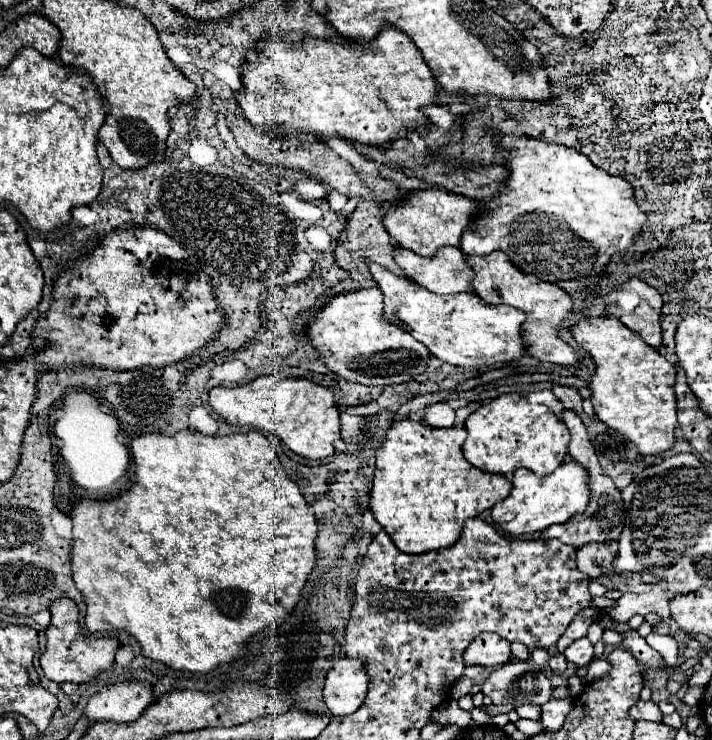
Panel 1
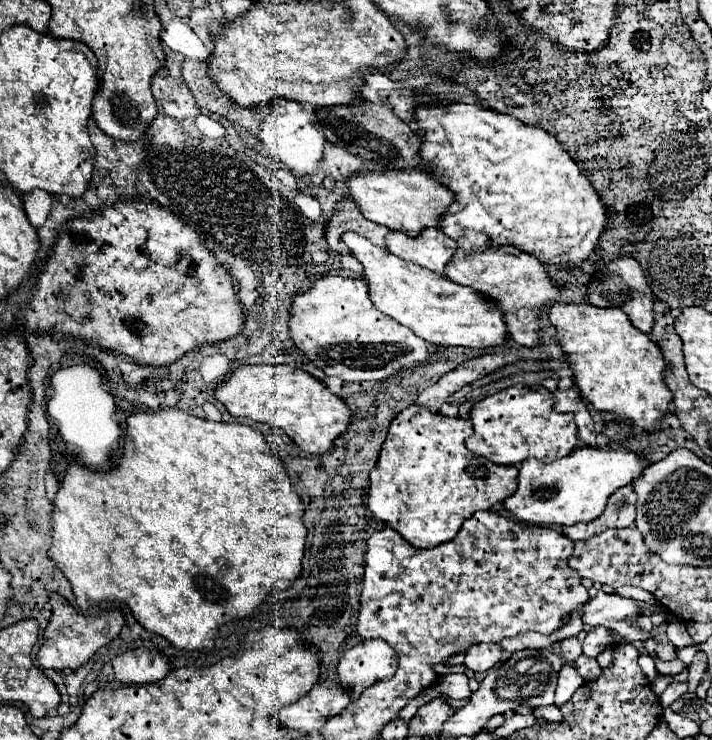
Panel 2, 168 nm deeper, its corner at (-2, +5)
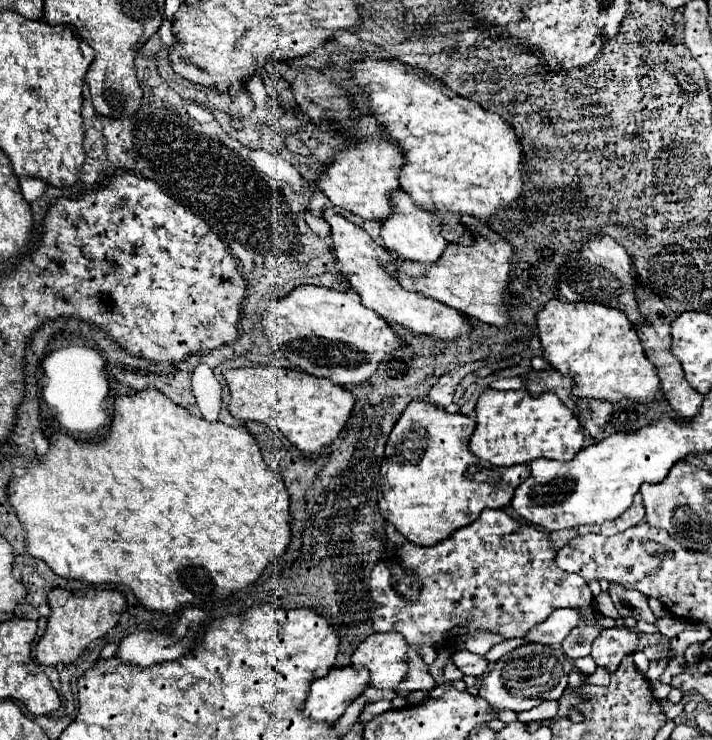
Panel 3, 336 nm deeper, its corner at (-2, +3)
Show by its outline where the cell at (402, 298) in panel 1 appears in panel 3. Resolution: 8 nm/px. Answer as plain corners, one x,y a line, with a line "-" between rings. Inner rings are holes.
327,209
323,213
323,219
331,225
331,241
333,241
331,249
333,249
333,257
339,263
337,271
347,279
347,283
361,297
361,303
367,309
373,309
389,323
399,323
415,333
423,333
423,335
429,335
433,339
455,339
455,337
471,331
471,325
465,321
465,317
459,311
455,311
455,309
451,309
435,299
429,299
421,293
405,291
395,281
395,277
387,275
383,265
387,263
389,253
385,247
377,245
365,233
365,229
357,227
355,223
347,221
345,217
341,217
339,213
335,213
331,209

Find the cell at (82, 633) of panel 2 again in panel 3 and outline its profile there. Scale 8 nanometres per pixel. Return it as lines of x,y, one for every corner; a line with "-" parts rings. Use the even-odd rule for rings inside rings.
53,589
49,593
49,607
51,617
41,641
37,643
35,655
41,665
67,665
73,663
91,641
103,637
117,625
125,607
125,595
117,589
87,589
83,595
65,589

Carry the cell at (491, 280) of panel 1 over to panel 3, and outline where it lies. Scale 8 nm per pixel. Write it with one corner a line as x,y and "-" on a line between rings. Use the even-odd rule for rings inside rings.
471,215
461,217
461,223
471,229
473,245
463,247
449,243
439,261
435,263
417,263
399,257
397,253
391,253
391,259
387,263
387,273
393,273
393,277
401,283
403,289
411,289
417,293
423,293
427,297
435,297
437,301
457,309
459,313
465,313
469,317
475,317
483,323
503,327
509,321
507,303
509,299
509,265
513,257
513,247
497,233
493,233
487,225
475,221

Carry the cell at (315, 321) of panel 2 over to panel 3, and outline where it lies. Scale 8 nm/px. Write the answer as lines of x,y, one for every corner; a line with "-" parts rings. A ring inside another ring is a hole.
299,285
281,299
271,299
269,307
261,315
263,333
271,349
279,353
293,365
315,377
331,379
337,385
367,381
385,355
403,349
397,333
375,315
371,309
363,307
355,293
339,293
335,289

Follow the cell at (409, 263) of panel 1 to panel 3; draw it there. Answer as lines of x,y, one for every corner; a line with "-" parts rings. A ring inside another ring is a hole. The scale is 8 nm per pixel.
403,189
393,191
389,199
393,201
393,211
387,219
381,221
381,237
383,237
385,247
399,253
405,259
413,259
421,263
435,263
441,257
443,249
447,247
447,241
441,235
441,221
437,213
417,207

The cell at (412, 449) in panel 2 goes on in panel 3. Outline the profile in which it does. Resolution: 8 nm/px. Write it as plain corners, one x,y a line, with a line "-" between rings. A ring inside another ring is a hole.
411,401
399,421
395,423
381,465
381,515
411,543
431,547
447,539
455,529
471,525
483,509
503,509
511,503
515,489
531,475
529,465
495,467
469,451
469,437
475,429
475,421
461,413
447,413
433,403

